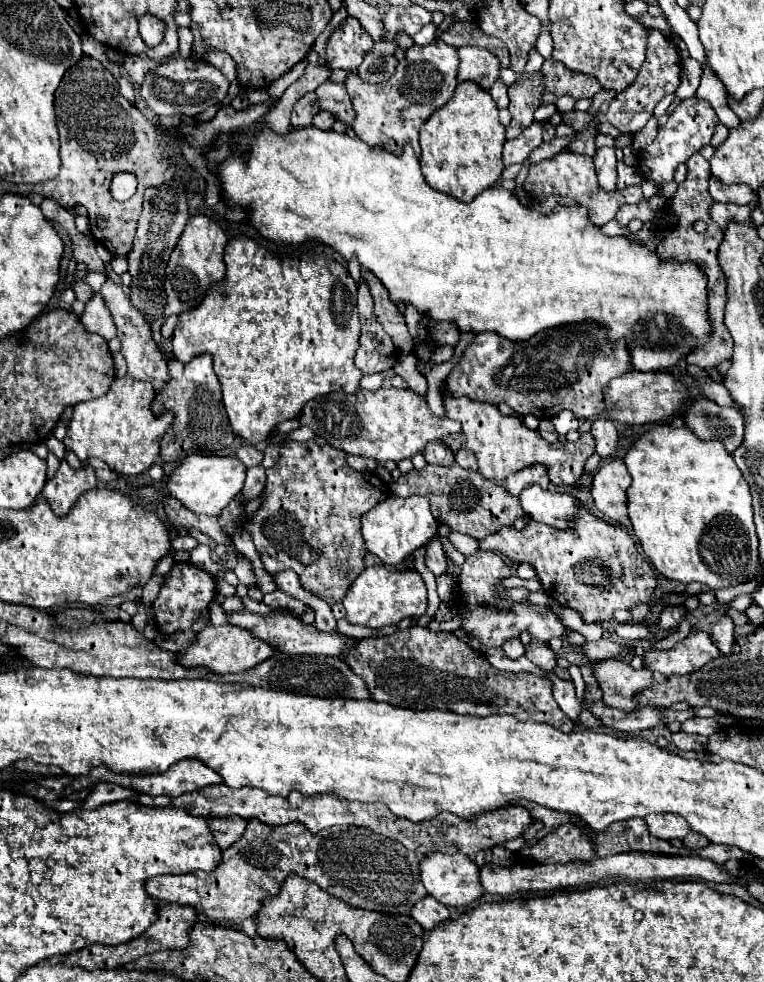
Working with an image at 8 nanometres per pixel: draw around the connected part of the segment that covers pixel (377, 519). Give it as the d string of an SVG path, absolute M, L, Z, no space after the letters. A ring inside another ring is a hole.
M387 495L387 499L377 503L361 517L361 525L367 551L375 553L383 561L383 565L397 565L407 559L415 549L425 545L437 533L439 523L431 515L429 501L425 497L411 495L403 499L397 495Z

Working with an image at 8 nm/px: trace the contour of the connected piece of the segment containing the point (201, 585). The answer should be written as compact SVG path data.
M177 561L171 571L167 575L163 575L163 583L161 583L161 591L157 595L157 599L151 605L151 613L155 617L157 623L157 631L165 637L175 635L177 631L187 631L191 629L191 625L203 617L211 605L211 601L217 595L217 583L213 579L213 575L209 575L207 571L195 567L193 563L185 563L185 561Z

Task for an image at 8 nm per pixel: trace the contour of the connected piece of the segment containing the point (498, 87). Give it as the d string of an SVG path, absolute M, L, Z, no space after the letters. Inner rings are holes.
M499 79L499 81L495 81L495 85L489 89L489 95L495 99L495 103L499 105L499 107L507 107L509 105L509 99L507 99L507 85Z

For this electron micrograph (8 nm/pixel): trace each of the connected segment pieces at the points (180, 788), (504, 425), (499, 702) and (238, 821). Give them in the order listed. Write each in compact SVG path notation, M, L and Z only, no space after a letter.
M191 759L177 761L175 765L171 765L171 769L167 769L167 773L155 773L147 777L119 775L119 785L133 787L139 793L147 793L153 797L155 795L177 797L185 791L195 791L205 785L213 785L221 781L223 779L213 769L209 769L201 761L191 761Z
M443 395L443 407L447 417L461 423L461 431L455 435L447 435L441 441L445 441L453 451L457 449L473 451L479 461L479 473L493 481L503 481L513 471L519 471L535 463L543 463L549 467L549 477L555 485L577 483L583 473L587 457L595 453L595 439L591 433L583 433L575 443L547 443L537 431L527 429L521 417L503 415L491 403L471 401L469 397Z
M409 627L405 631L395 631L393 635L379 635L361 639L351 653L345 653L347 665L367 681L371 689L371 699L385 701L395 707L407 709L439 709L453 711L461 715L513 715L519 721L537 721L553 725L559 731L569 733L571 729L563 729L563 713L551 695L551 681L543 677L535 677L529 673L505 673L495 669L483 653L471 649L467 643L459 641L453 633L433 633L425 627Z
M233 815L233 817L209 817L209 829L221 849L227 849L227 845L235 843L245 829L245 819Z

